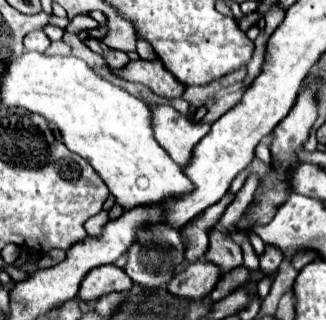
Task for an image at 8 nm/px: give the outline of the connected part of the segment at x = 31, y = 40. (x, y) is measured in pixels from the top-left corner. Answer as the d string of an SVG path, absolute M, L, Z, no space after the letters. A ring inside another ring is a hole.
M34 30L24 36L24 46L26 46L26 50L46 52L46 48L50 46L50 38L42 30Z

